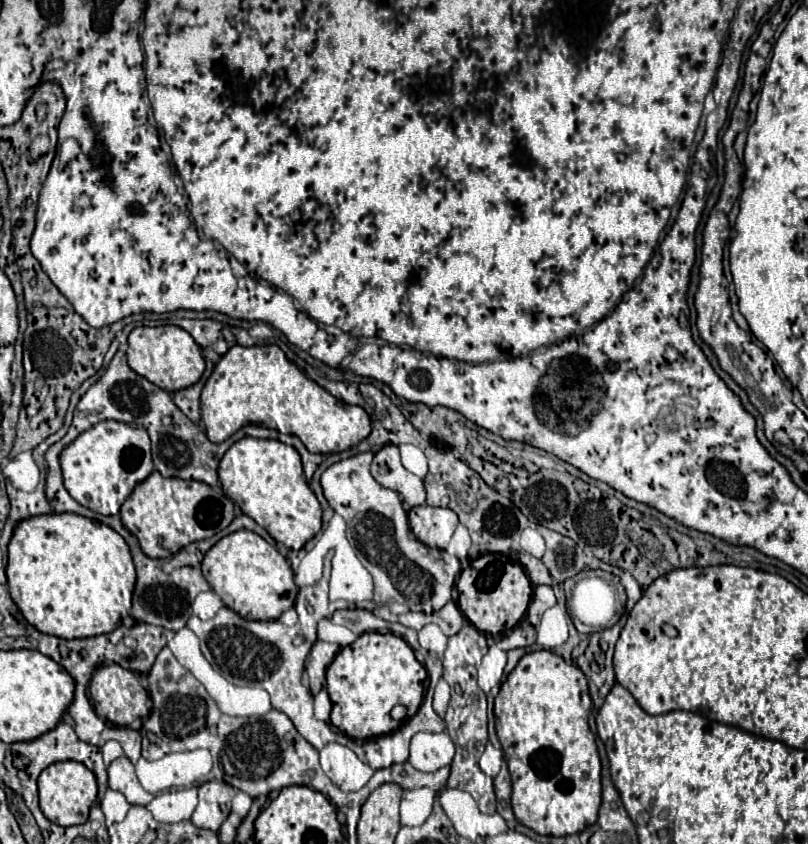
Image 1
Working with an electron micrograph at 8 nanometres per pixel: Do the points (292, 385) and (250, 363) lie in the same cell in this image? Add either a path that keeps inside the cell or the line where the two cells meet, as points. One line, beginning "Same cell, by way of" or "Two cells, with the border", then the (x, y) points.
Same cell, by way of (284, 387), (277, 384), (262, 382)

